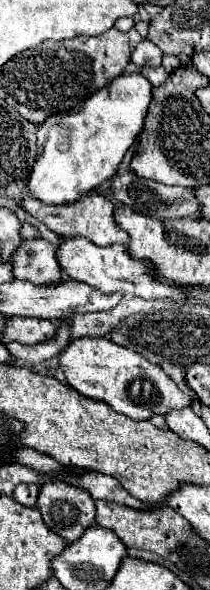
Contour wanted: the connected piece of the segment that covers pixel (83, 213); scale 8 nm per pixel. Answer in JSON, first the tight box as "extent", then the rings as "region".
{"extent":[17,193,125,245],"region":[[[89,193],[81,199],[77,199],[75,203],[63,203],[63,205],[45,205],[35,197],[25,197],[21,201],[17,201],[17,205],[21,205],[23,211],[27,211],[29,215],[33,215],[35,219],[39,219],[41,223],[47,225],[47,229],[51,229],[53,233],[61,235],[61,237],[85,237],[89,241],[93,241],[95,245],[113,245],[113,243],[125,243],[125,231],[121,231],[121,227],[113,225],[111,217],[113,217],[113,201],[99,195],[99,193]]]}

